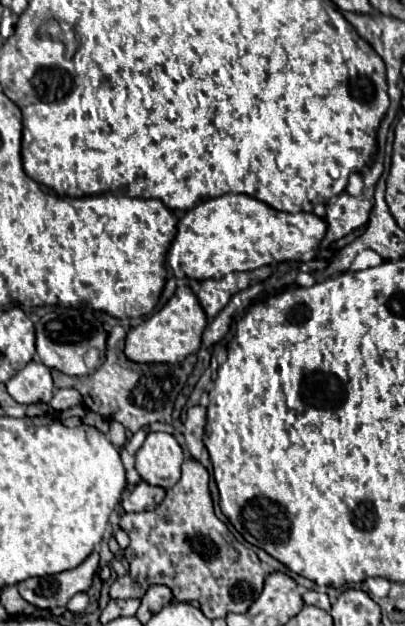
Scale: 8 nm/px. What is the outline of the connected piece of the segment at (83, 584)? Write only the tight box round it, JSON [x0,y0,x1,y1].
[19,551,99,609]

